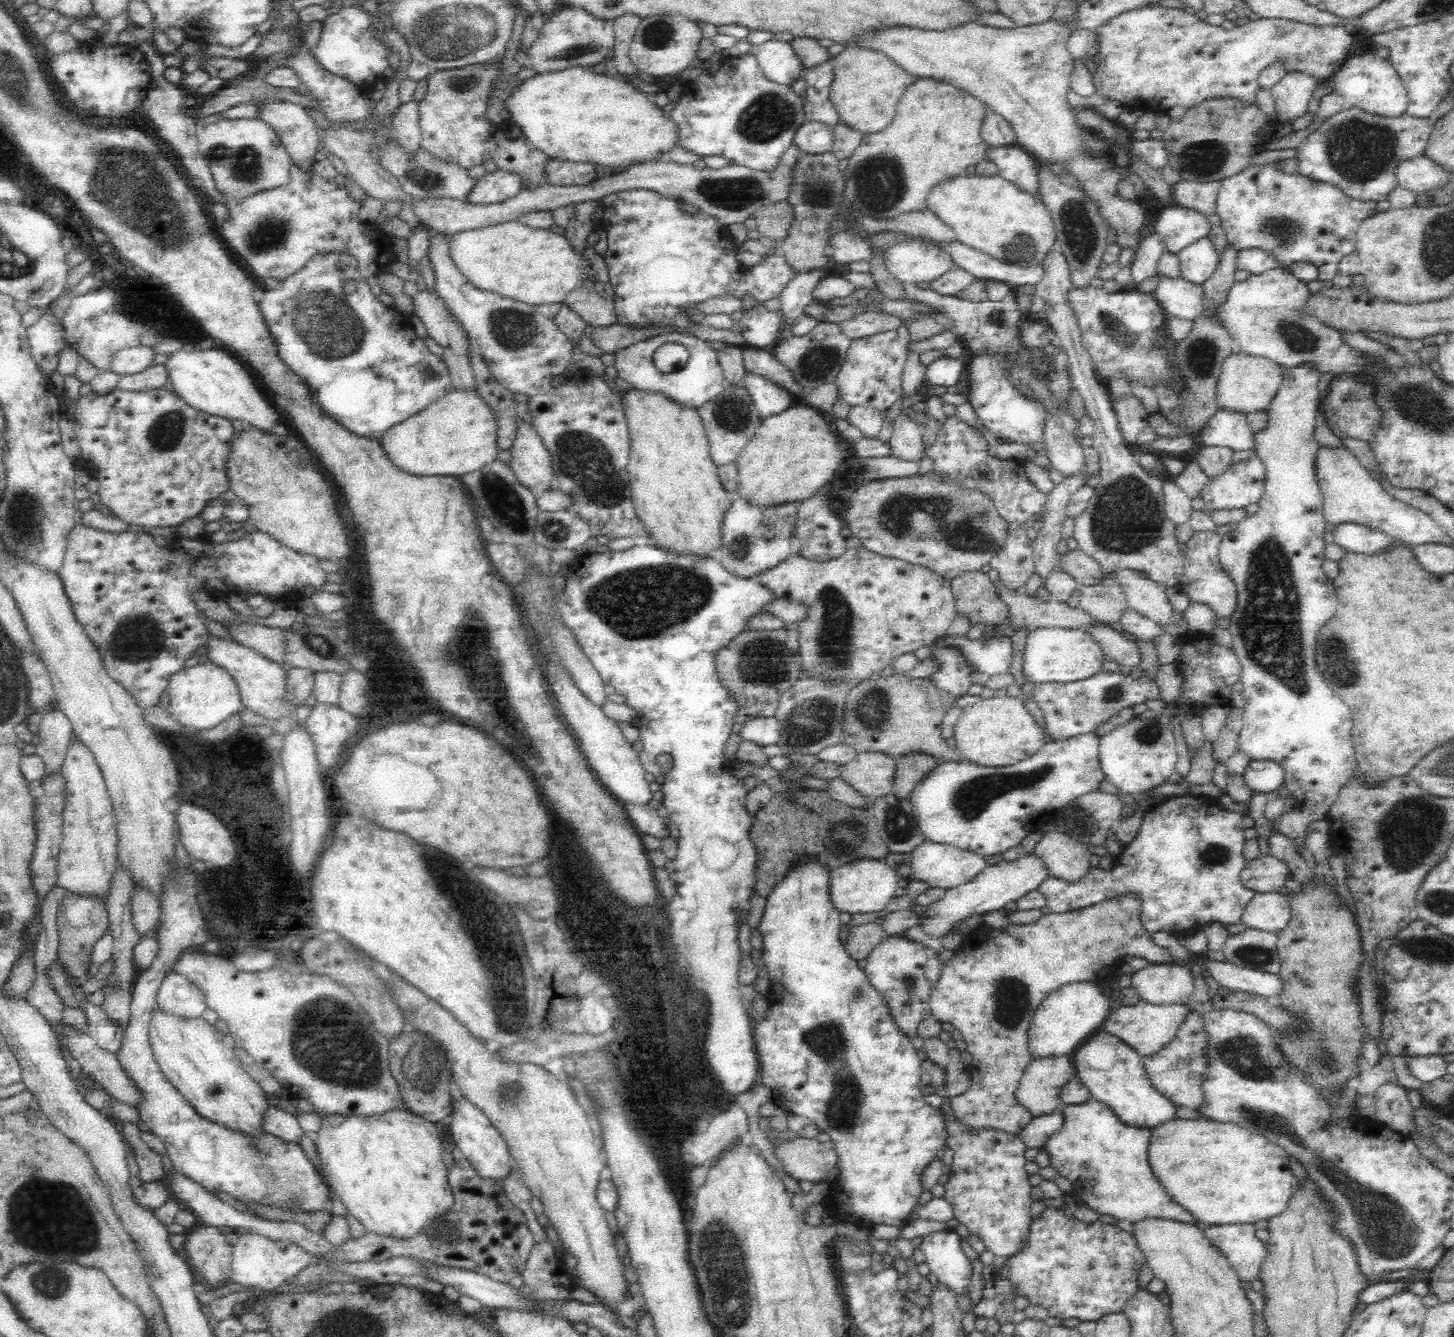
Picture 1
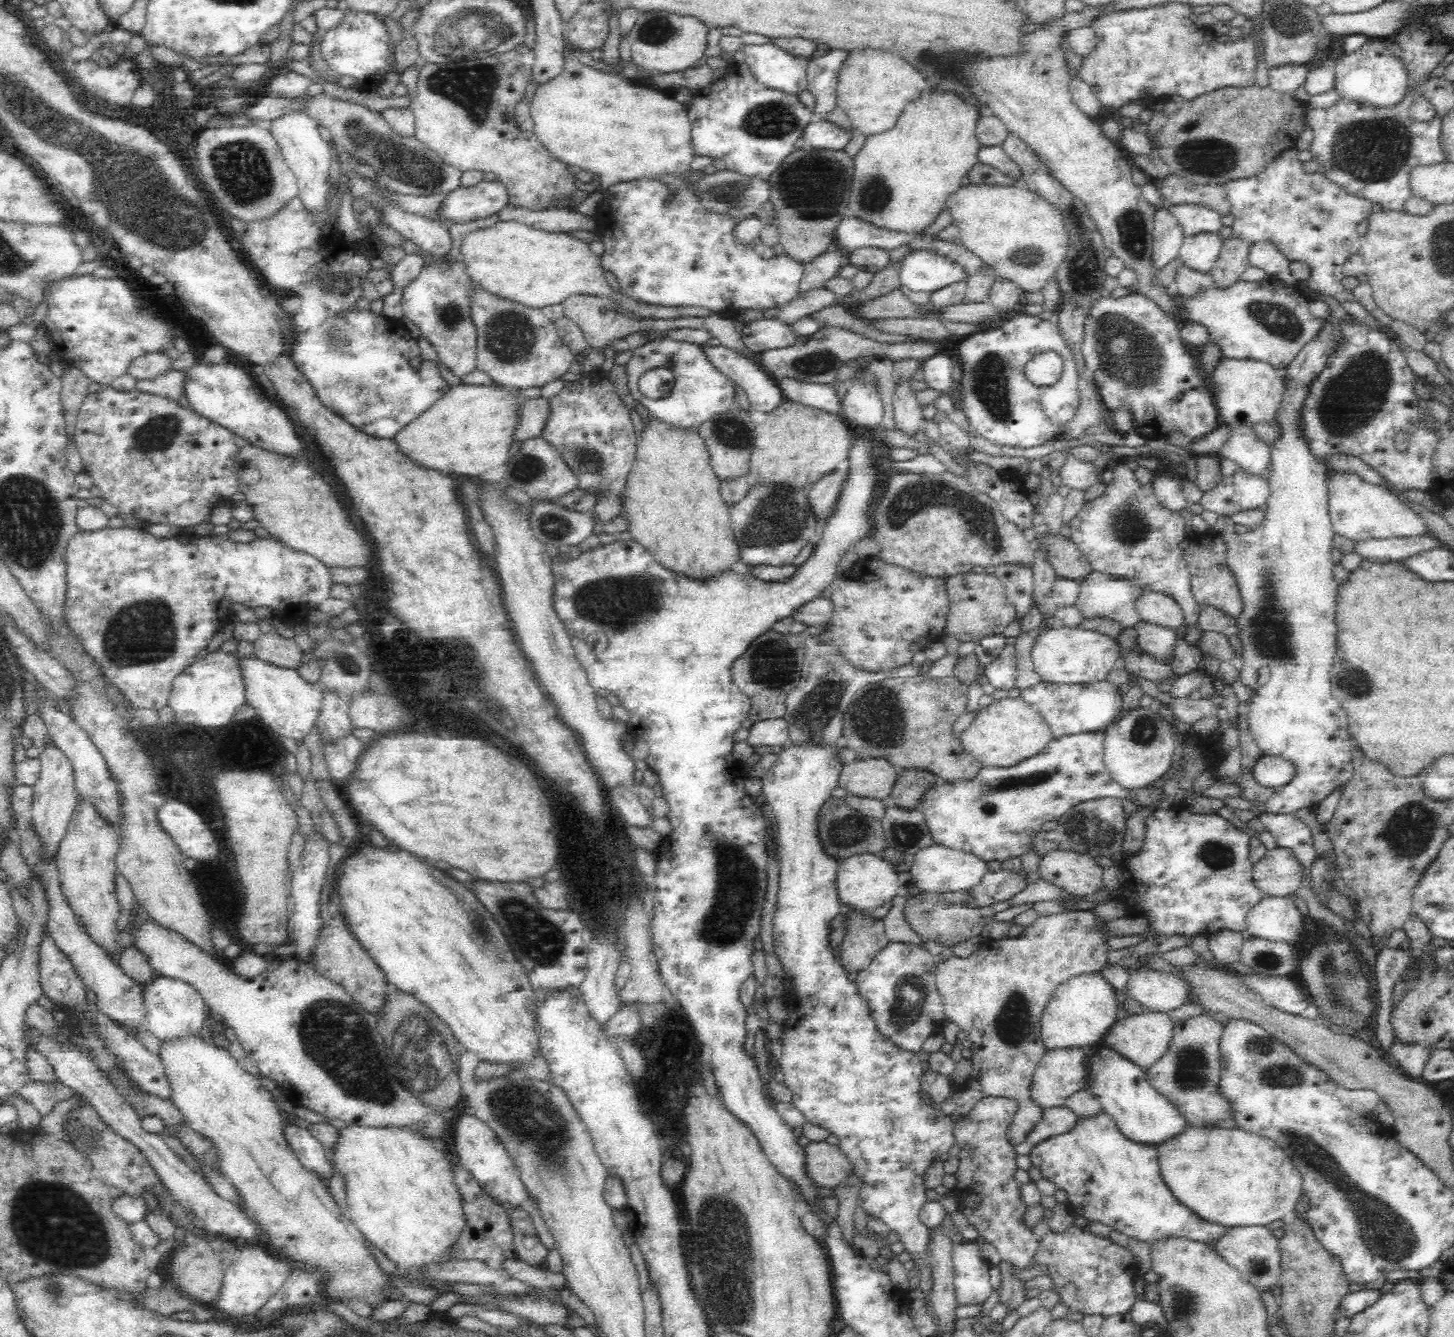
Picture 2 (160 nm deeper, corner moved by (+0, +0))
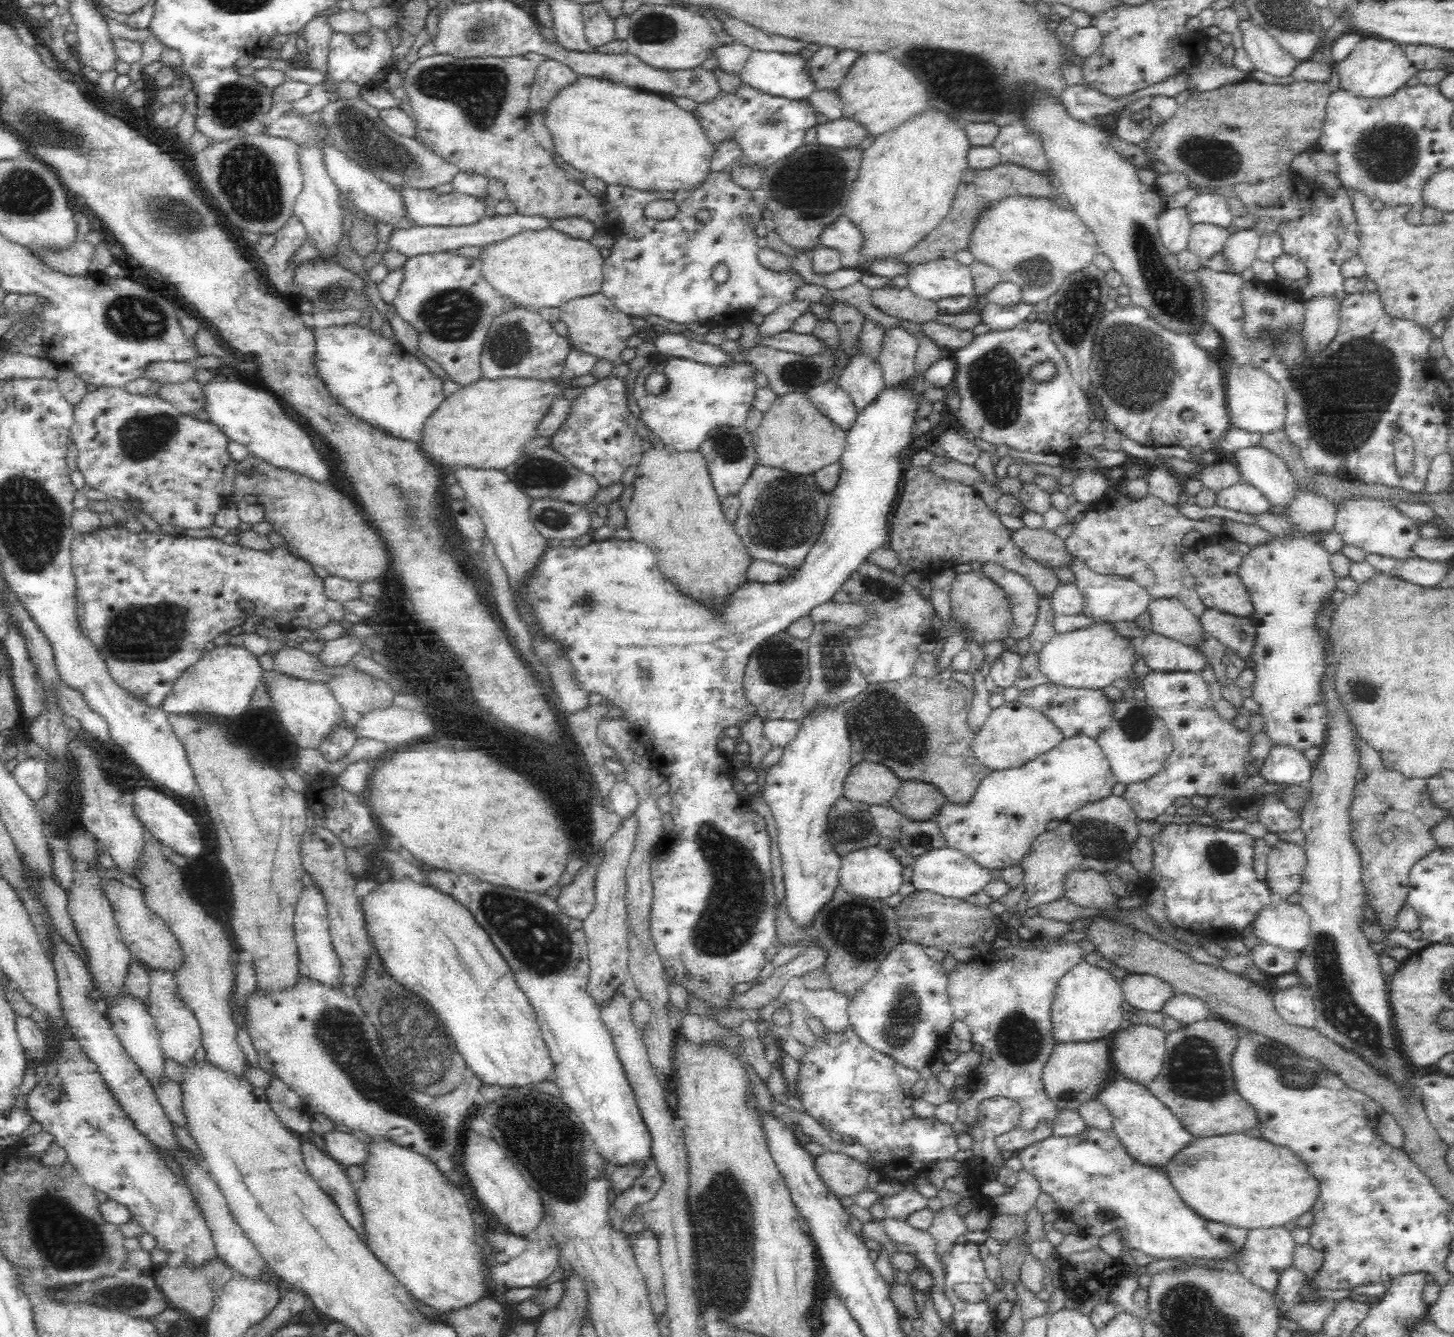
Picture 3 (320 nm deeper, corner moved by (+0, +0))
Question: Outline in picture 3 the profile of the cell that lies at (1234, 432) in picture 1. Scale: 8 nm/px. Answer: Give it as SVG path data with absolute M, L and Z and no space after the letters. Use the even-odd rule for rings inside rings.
M1260 443L1231 453L1242 480L1266 495L1271 506L1283 506L1288 498L1297 493L1297 480L1284 460Z

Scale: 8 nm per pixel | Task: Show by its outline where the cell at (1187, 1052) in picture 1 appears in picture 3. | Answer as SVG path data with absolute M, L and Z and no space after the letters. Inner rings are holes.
M1215 1017L1197 1020L1167 1033L1163 1066L1160 1074L1149 1082L1148 1087L1180 1119L1194 1138L1239 1133L1256 1128L1254 1109L1236 1092L1233 1083L1230 1057L1237 1038L1238 1033L1230 1023Z

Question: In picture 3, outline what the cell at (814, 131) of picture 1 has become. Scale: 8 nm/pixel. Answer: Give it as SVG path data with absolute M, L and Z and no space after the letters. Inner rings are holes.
M846 118L824 122L824 124L816 123L815 125L815 142L832 148L854 148L859 146L867 136L867 132L861 124Z

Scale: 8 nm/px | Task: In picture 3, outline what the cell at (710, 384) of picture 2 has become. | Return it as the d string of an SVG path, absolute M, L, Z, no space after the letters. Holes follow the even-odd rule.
M654 352L649 363L636 376L633 396L640 407L641 418L651 432L667 446L690 451L698 450L700 443L715 426L743 425L747 412L752 408L755 386L754 371L746 362L716 368L686 357ZM656 369L668 375L668 390L652 396L644 390L643 380Z

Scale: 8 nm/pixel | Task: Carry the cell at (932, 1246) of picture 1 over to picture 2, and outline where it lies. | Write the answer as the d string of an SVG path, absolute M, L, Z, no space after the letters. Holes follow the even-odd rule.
M973 1242L953 1243L951 1248L953 1283L959 1305L982 1304L992 1294L989 1279L991 1265L980 1255L980 1246Z

